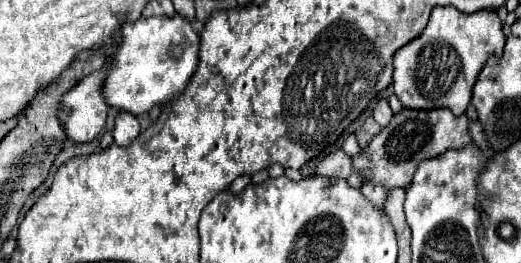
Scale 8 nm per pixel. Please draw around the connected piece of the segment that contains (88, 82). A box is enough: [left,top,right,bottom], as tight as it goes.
[59,72,109,142]

